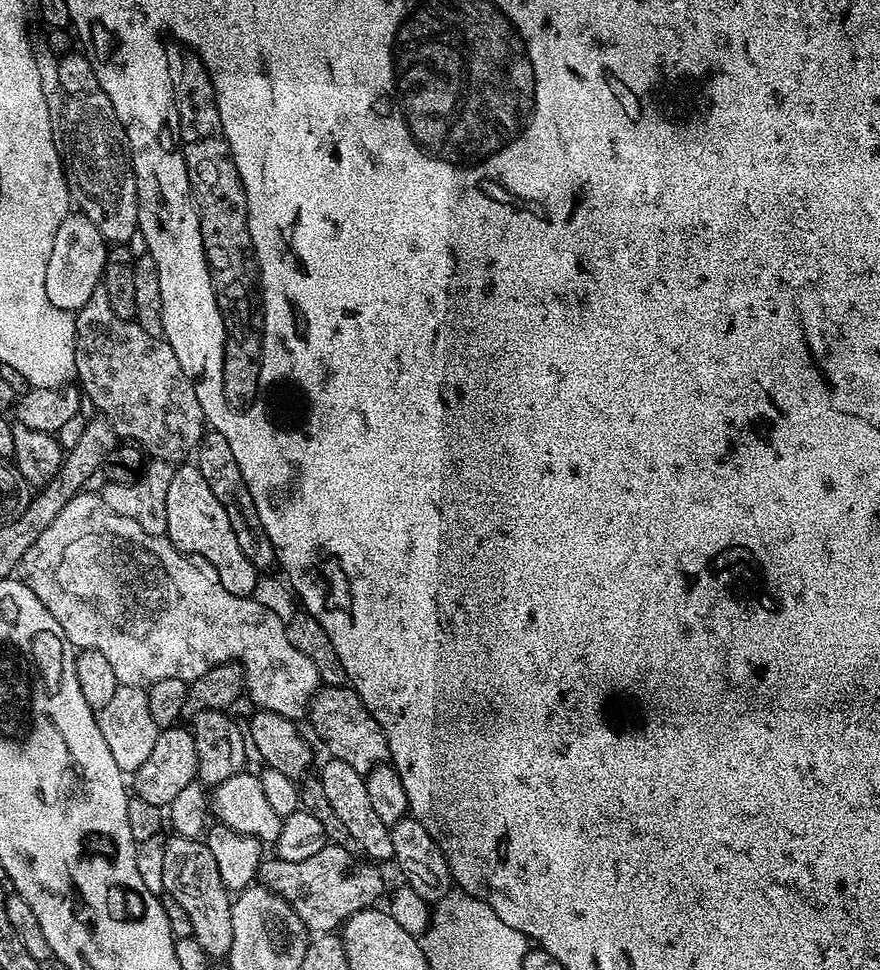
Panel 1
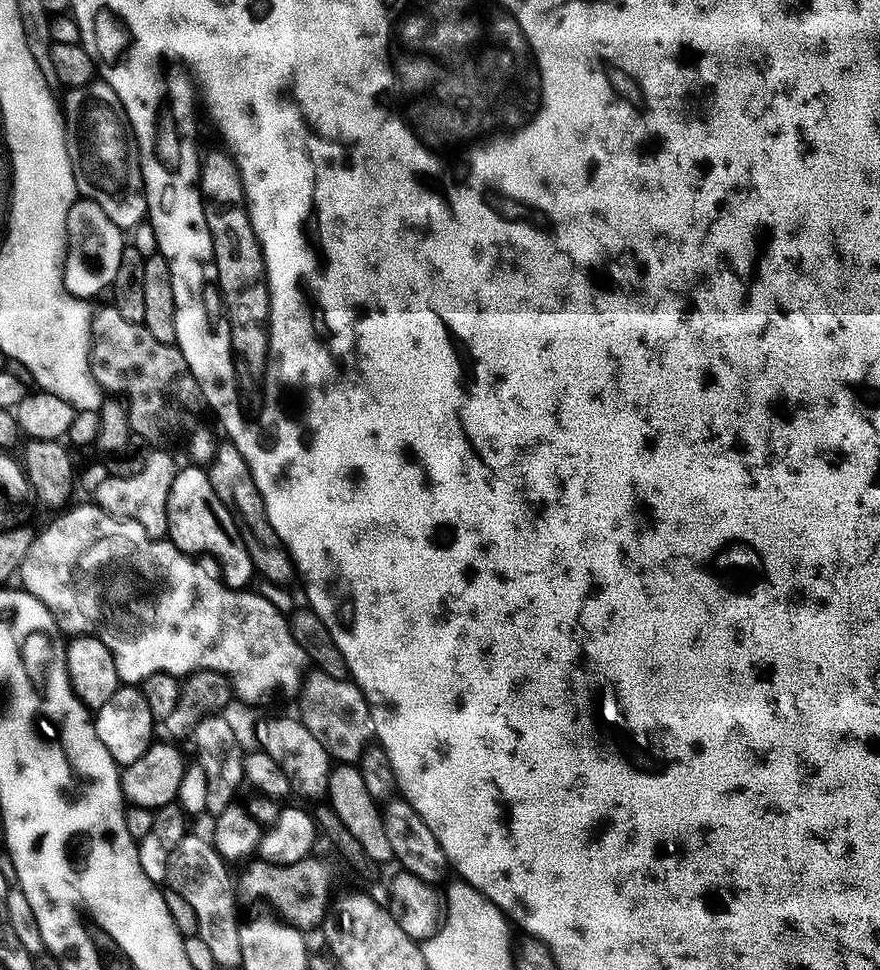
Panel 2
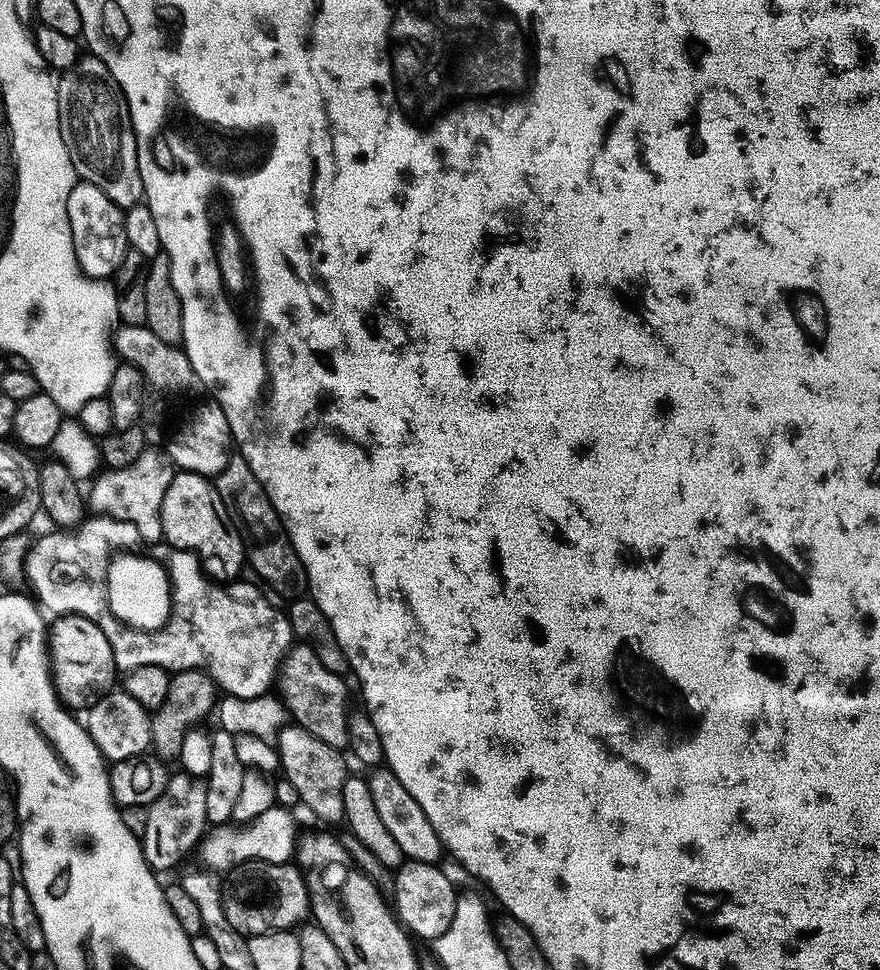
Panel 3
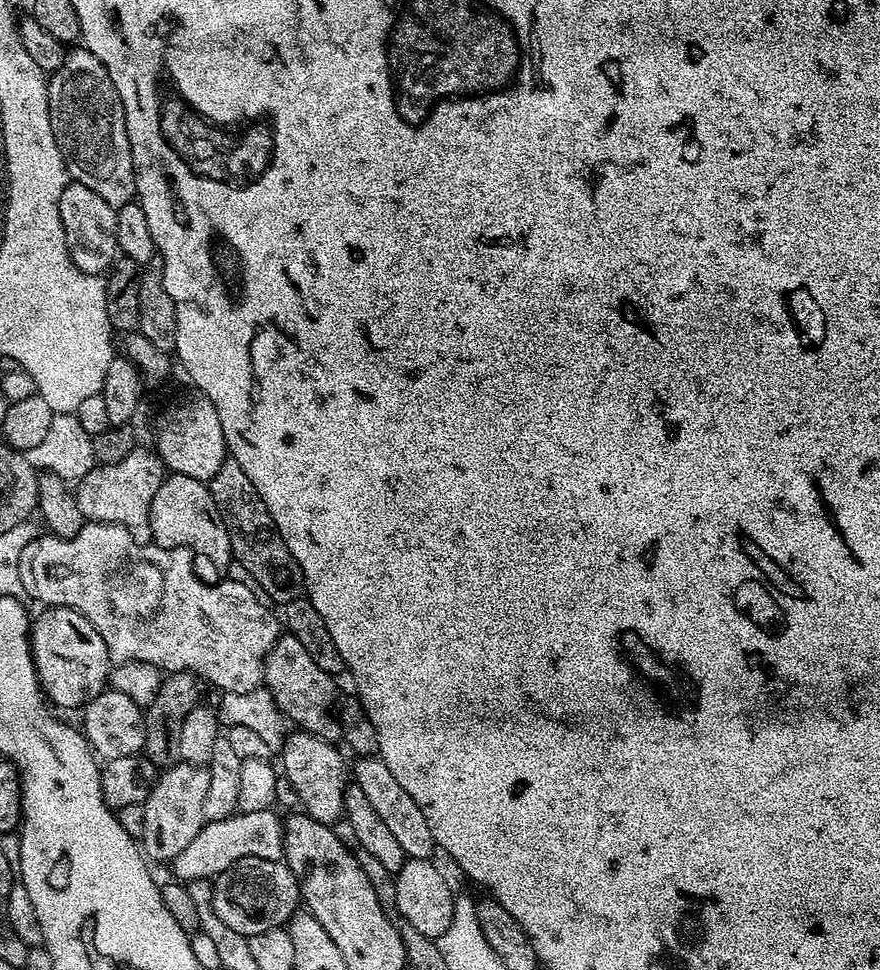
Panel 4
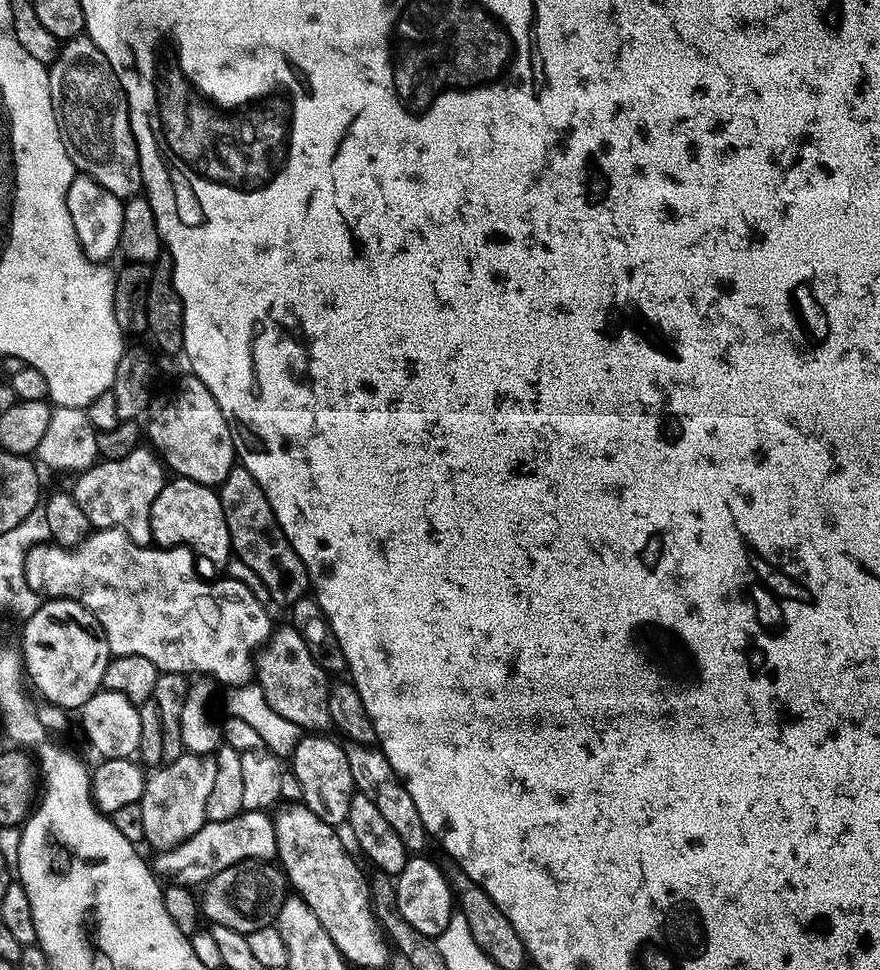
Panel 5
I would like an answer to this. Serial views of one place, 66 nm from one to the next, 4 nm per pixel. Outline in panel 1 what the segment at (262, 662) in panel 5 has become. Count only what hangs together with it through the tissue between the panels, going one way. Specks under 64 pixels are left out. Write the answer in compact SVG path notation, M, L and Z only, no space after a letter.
M324 686L312 697L306 713L307 723L312 723L316 736L328 747L328 756L334 760L350 762L354 770L367 773L373 765L389 759L388 740L380 724L368 712L351 687Z

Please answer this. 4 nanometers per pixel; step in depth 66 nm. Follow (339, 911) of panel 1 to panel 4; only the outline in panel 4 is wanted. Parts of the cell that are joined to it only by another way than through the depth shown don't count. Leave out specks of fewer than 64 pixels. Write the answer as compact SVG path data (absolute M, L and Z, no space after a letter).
M244 857L216 874L211 886L214 914L218 914L218 918L226 922L230 930L234 930L234 934L247 937L266 934L266 930L284 928L302 904L300 881L283 859Z

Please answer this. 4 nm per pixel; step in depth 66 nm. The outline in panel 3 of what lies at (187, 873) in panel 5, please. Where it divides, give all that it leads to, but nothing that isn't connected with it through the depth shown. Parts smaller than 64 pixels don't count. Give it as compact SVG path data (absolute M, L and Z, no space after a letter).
M275 804L250 823L241 826L219 825L203 837L200 844L202 856L216 872L231 871L249 860L260 860L267 864L289 863L298 843L298 831L292 815L289 809Z

